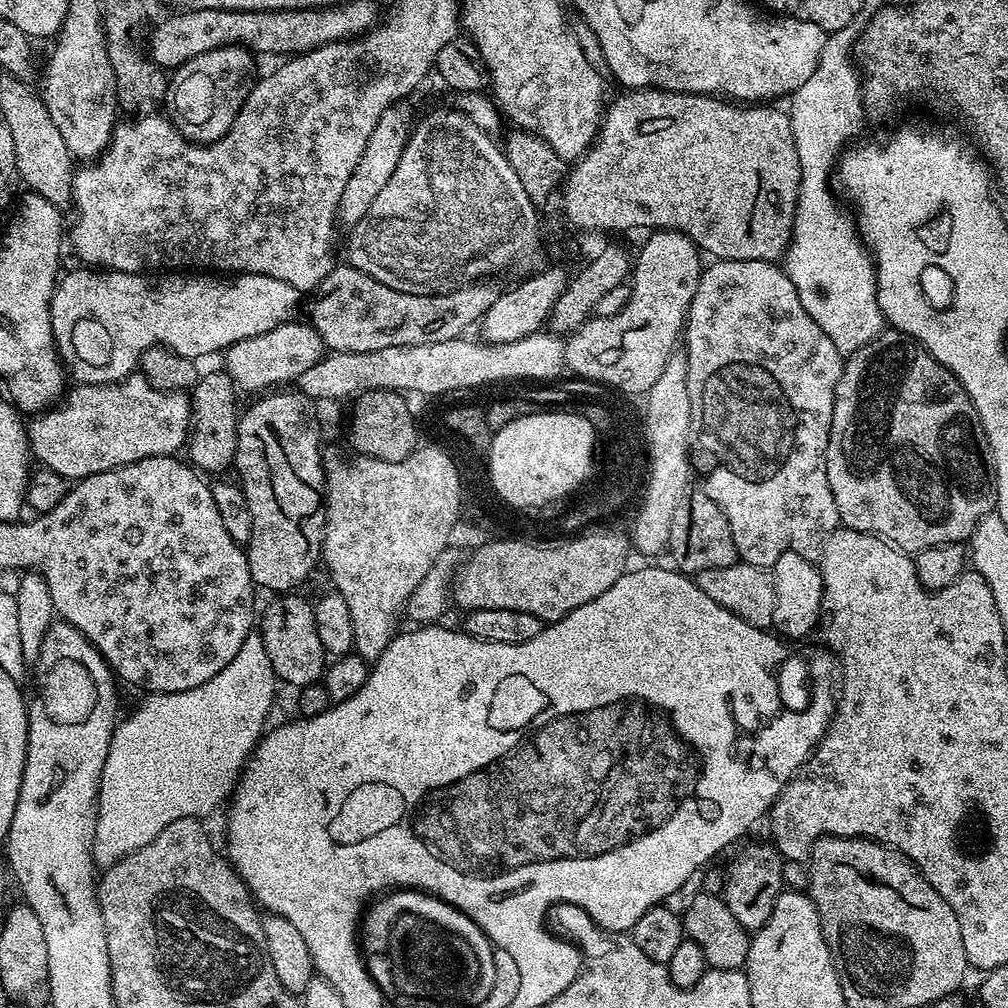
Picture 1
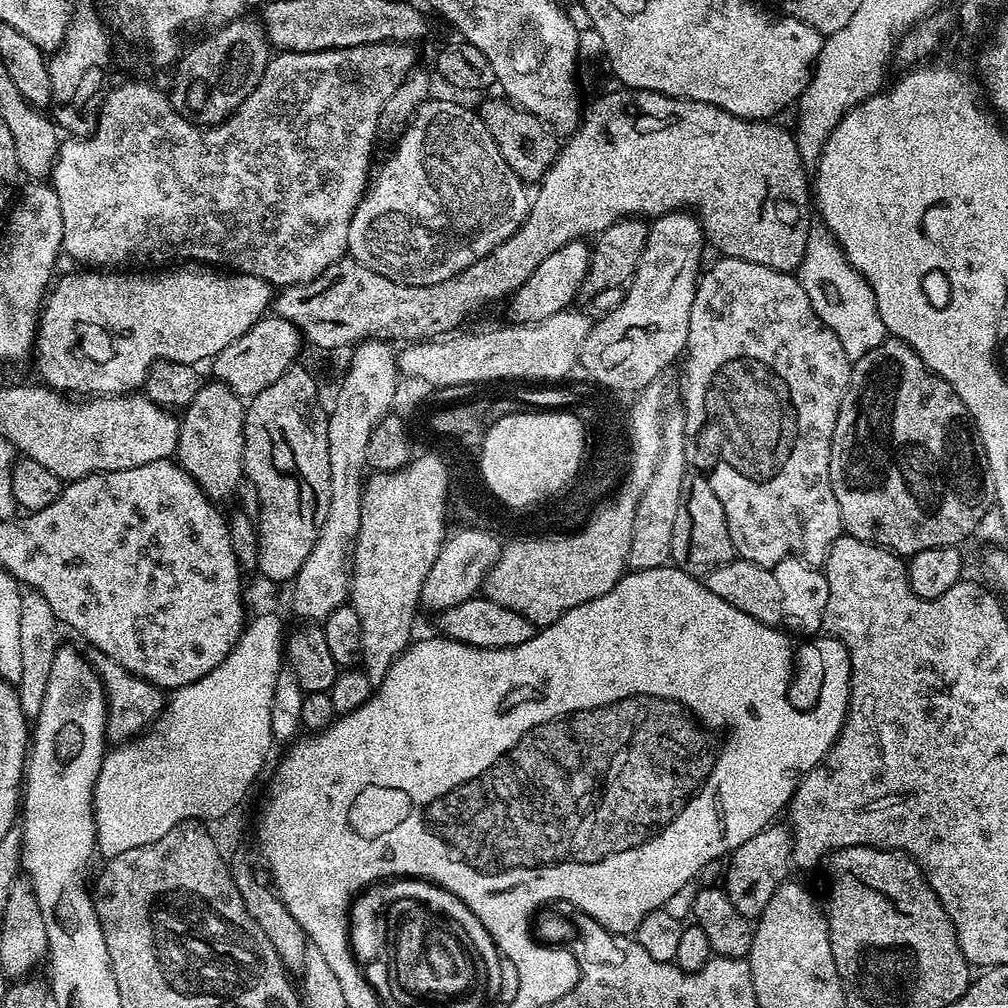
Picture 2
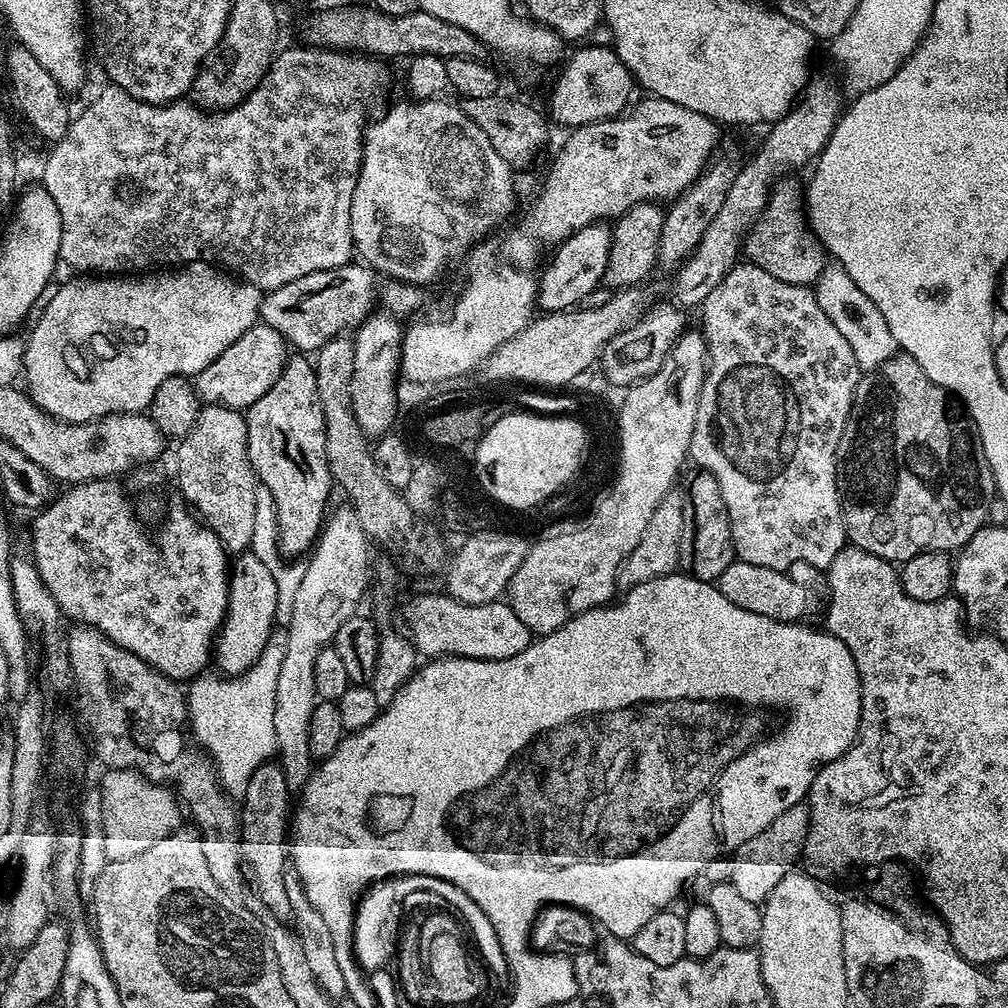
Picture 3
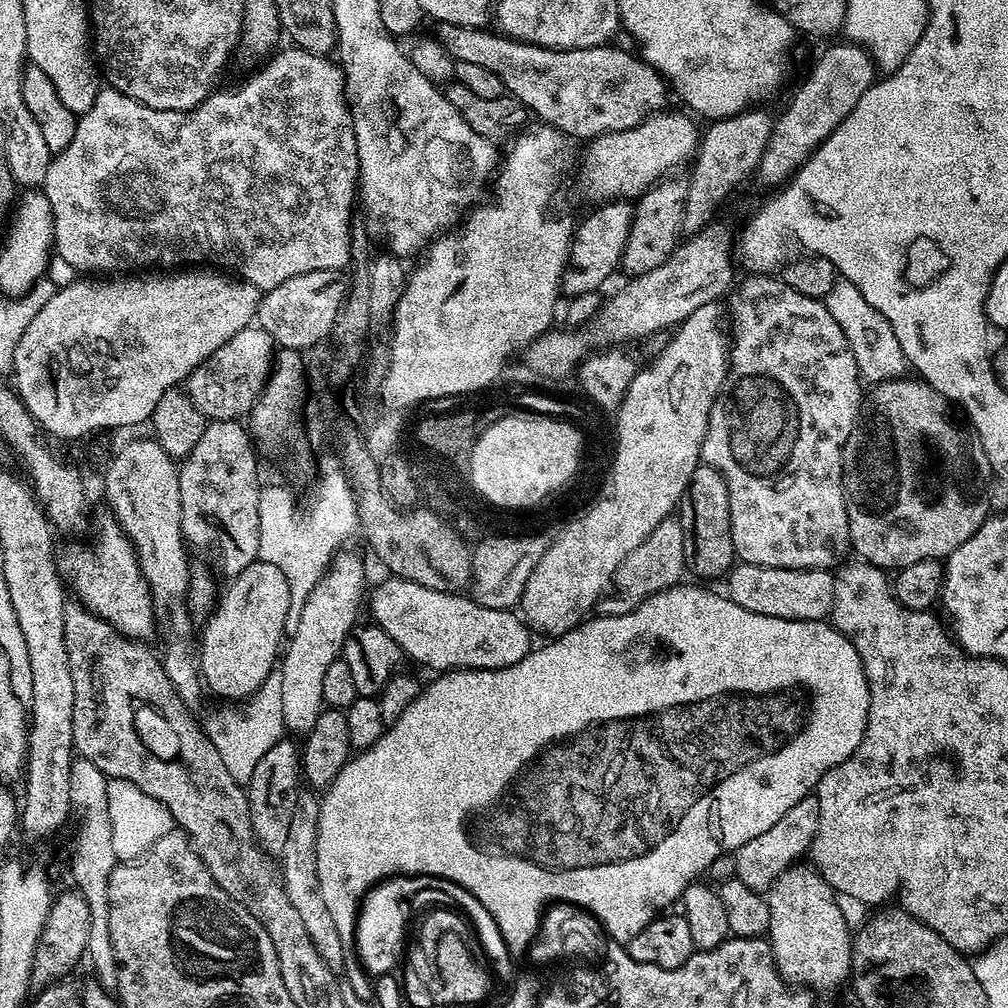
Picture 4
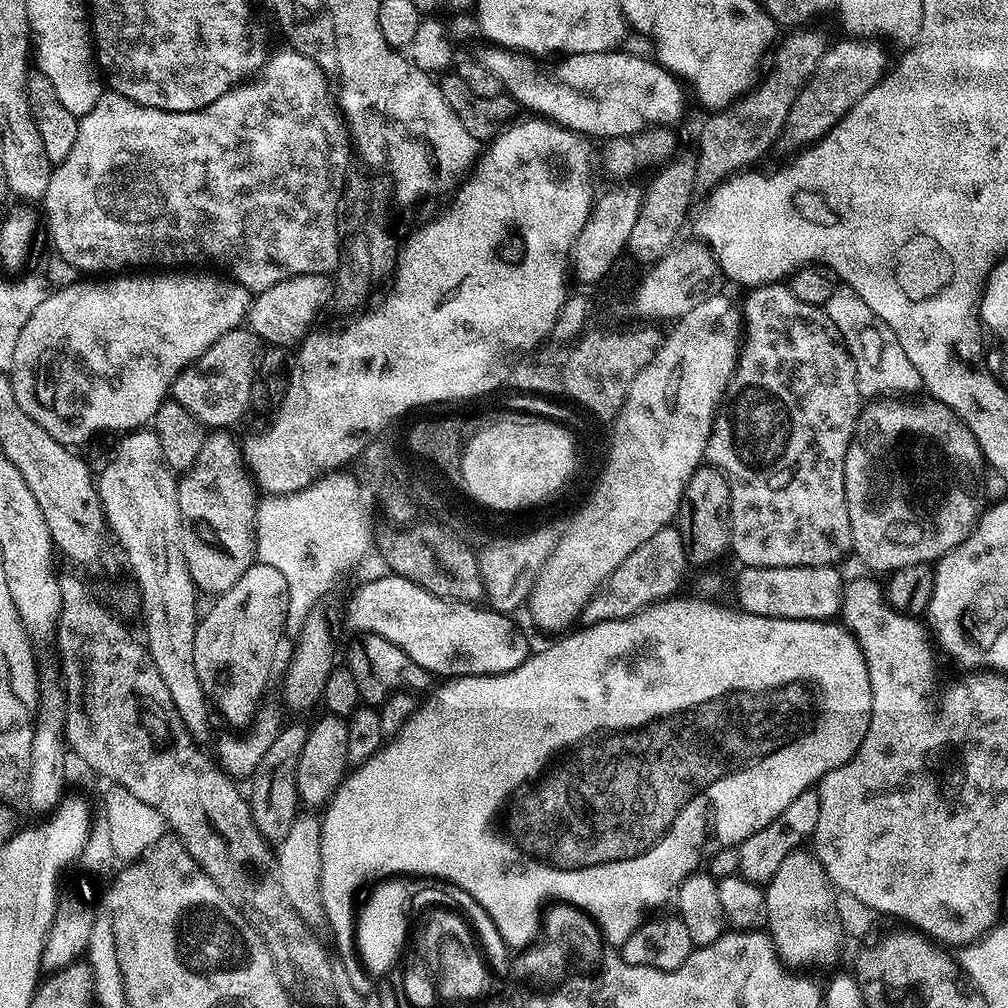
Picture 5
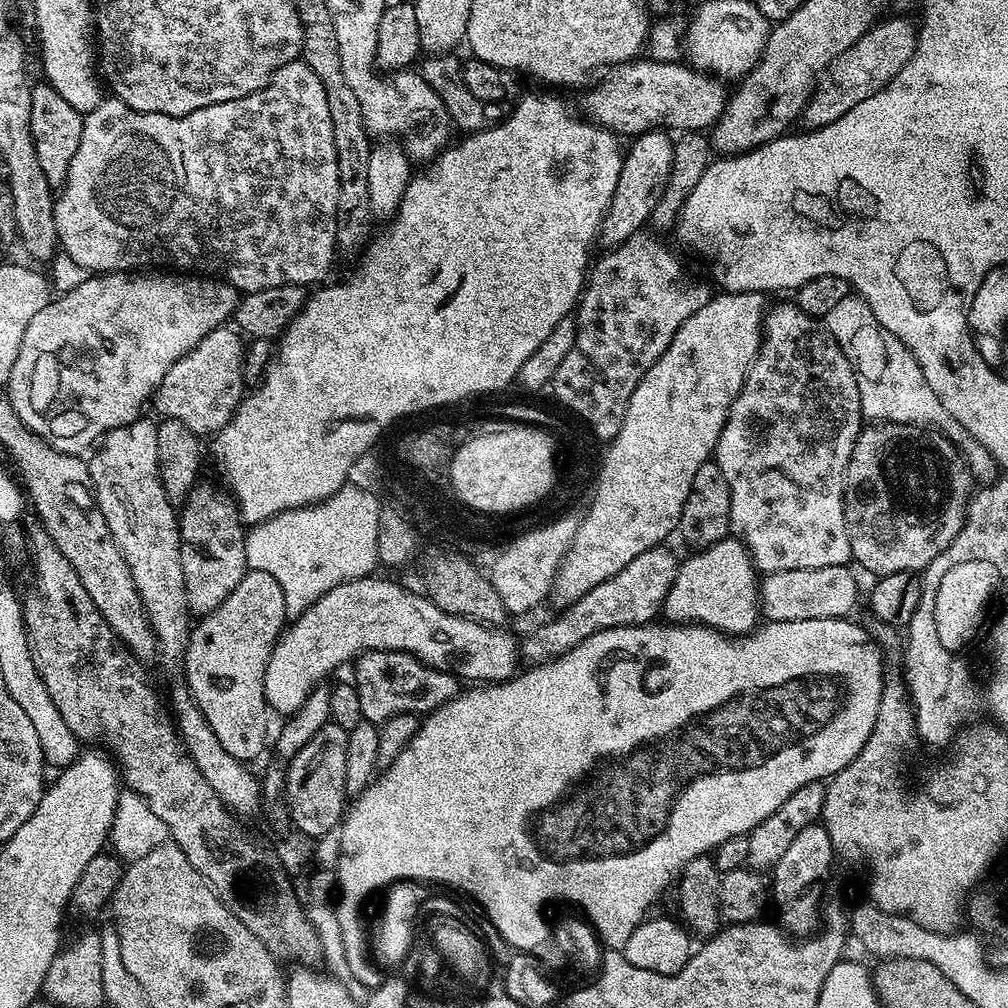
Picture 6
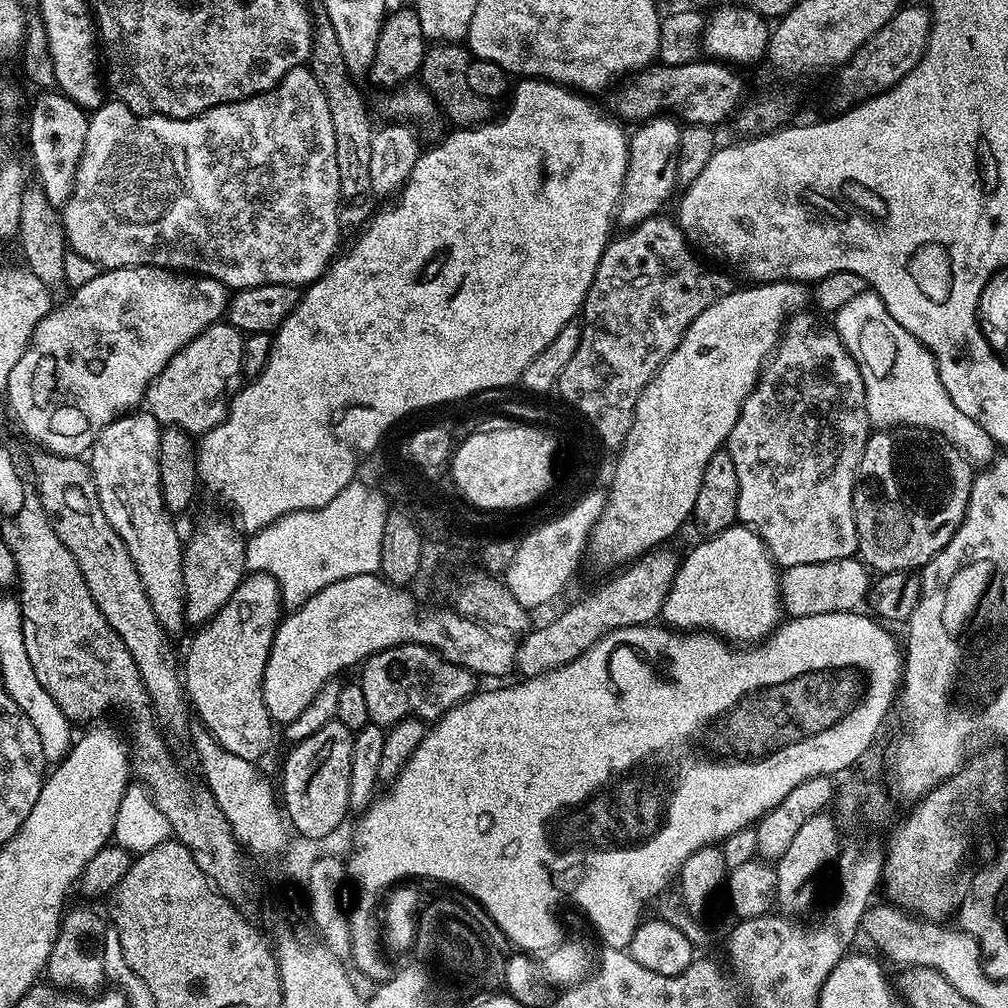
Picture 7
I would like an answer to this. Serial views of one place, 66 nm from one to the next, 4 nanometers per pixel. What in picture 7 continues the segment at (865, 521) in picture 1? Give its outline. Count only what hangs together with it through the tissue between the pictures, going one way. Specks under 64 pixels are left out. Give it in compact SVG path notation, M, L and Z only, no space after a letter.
M876 430L869 435L860 455L860 461L856 466L856 481L852 487L852 516L856 519L856 552L859 559L876 574L883 574L885 572L912 572L913 570L923 569L925 564L930 563L948 545L950 538L956 533L964 517L964 510L968 505L970 472L964 469L965 461L959 455L951 454L952 456L947 456L946 453L939 452L936 448L923 448L920 444L906 444L896 436L899 435L893 434L888 430Z

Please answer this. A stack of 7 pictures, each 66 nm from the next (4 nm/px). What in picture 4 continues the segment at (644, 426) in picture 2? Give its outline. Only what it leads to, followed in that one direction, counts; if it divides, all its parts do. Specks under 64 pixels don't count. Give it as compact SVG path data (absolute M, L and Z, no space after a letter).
M719 303L698 306L698 310L694 310L694 314L690 314L690 318L683 320L671 333L672 341L661 350L660 357L648 364L651 371L638 374L639 380L633 382L620 421L619 459L603 496L584 520L572 525L571 531L566 532L560 543L548 552L544 564L537 568L520 599L519 611L537 633L545 632L545 637L555 638L577 628L613 587L616 571L626 554L642 546L654 526L677 511L696 465L701 463L700 447L706 434L708 412L728 376L730 340L725 329L724 332L720 329L720 312L722 316Z

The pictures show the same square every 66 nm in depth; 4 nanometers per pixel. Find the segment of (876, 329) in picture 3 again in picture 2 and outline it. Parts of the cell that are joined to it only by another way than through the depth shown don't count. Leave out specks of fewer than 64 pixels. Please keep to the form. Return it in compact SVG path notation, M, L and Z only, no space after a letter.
M813 231L808 237L808 249L798 269L798 279L802 290L806 290L806 298L810 298L810 306L814 306L814 314L839 335L842 350L855 361L886 338L882 314L878 314L872 289L865 285L864 276L848 261L836 237L827 231L819 231Z

